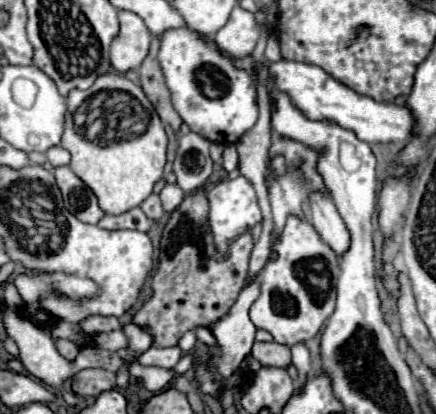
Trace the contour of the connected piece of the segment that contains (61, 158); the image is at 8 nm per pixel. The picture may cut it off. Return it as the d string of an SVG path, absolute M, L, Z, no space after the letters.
M54 146L54 148L50 148L50 150L46 152L46 156L48 156L48 162L52 164L52 168L70 164L70 154L68 154L62 146Z

